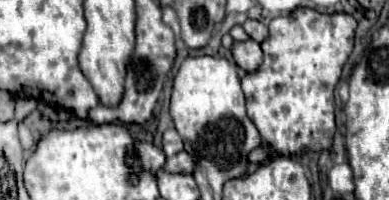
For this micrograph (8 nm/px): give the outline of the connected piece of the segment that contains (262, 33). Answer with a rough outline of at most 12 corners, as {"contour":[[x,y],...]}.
{"contour":[[247,20],[243,24],[255,42],[259,44],[269,38],[269,28]]}

